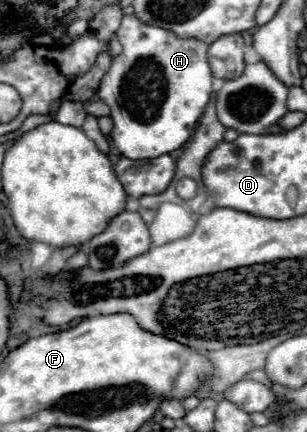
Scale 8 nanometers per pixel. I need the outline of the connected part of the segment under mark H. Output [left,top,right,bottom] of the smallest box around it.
[97,16,211,160]

